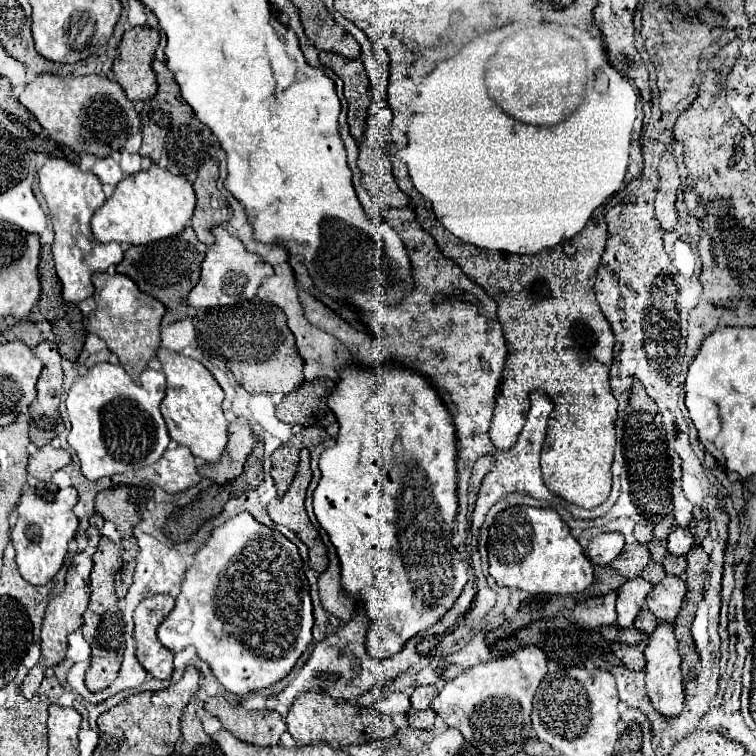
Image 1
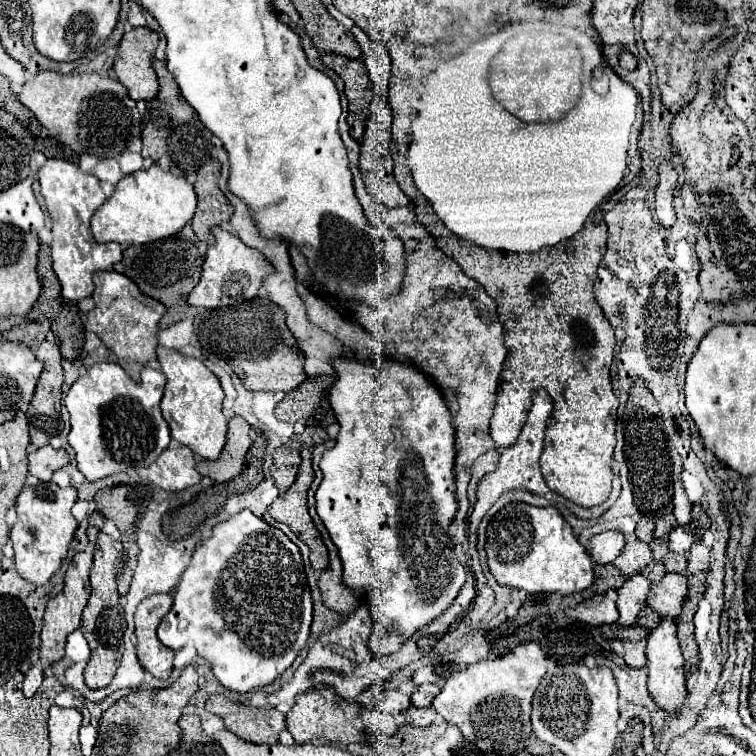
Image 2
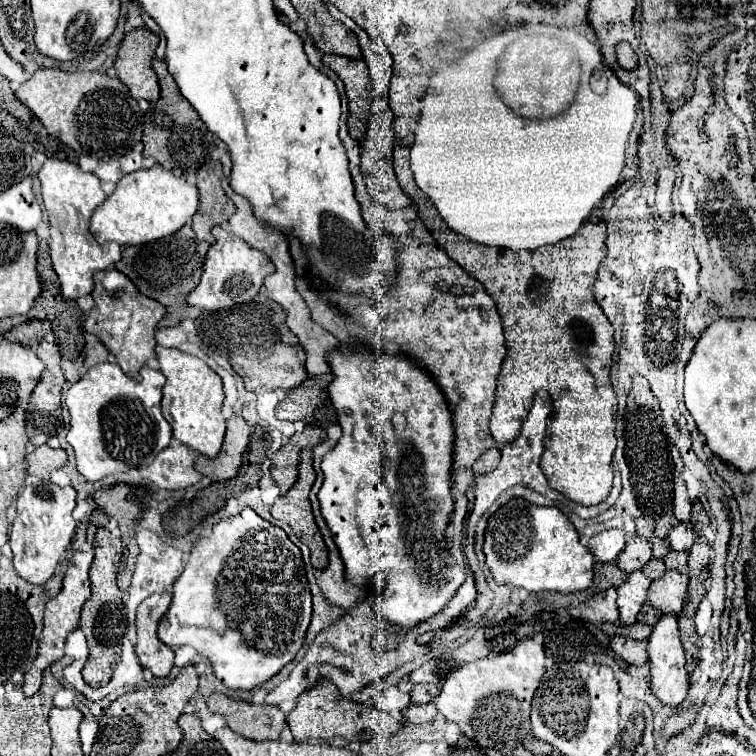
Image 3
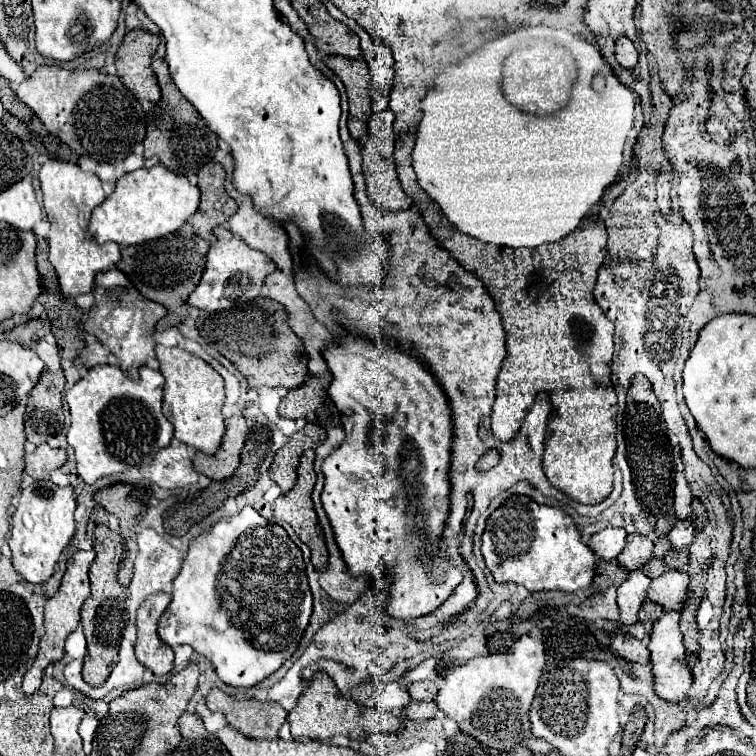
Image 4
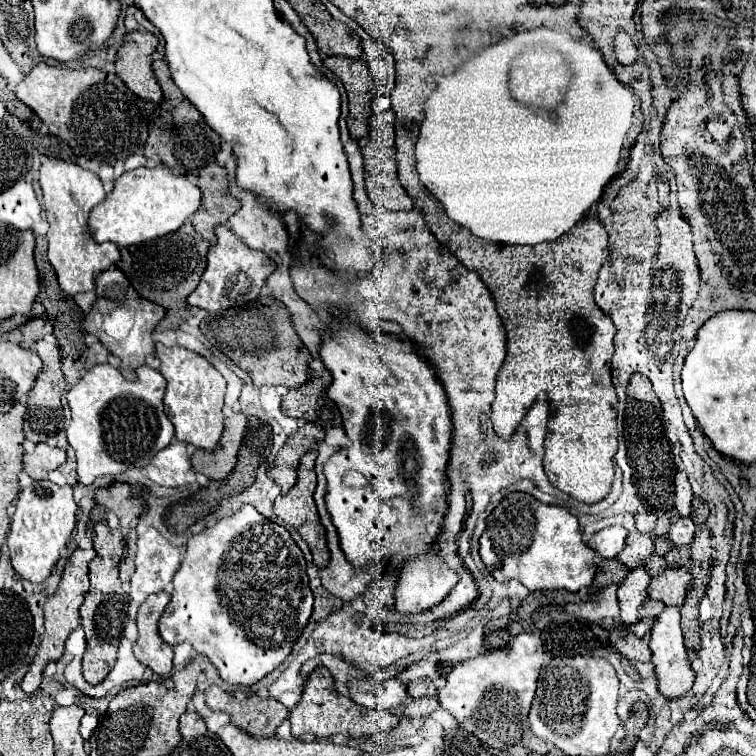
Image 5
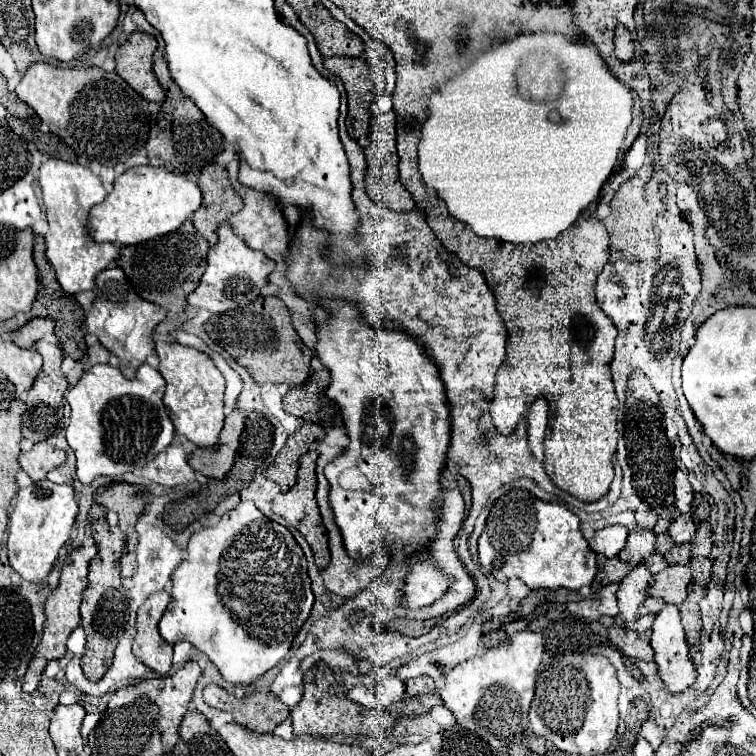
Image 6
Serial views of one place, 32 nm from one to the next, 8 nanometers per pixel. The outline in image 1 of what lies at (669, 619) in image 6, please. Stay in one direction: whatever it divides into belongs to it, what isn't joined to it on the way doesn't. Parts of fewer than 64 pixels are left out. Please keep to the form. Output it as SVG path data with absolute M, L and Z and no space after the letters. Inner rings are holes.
M670 624L658 626L652 636L648 638L648 646L644 650L646 658L646 692L656 712L660 712L666 718L674 718L682 712L684 706L684 686L682 686L682 672L680 672L680 654L678 654L678 642L674 638L674 628Z

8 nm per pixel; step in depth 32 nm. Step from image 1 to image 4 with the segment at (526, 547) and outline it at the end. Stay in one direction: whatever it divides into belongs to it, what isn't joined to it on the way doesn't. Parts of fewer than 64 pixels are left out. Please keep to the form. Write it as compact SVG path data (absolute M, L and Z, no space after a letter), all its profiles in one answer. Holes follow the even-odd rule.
M510 496L488 518L482 536L486 568L498 584L514 582L530 592L562 590L576 592L592 584L594 554L582 544L574 520L556 506L542 506L528 496Z

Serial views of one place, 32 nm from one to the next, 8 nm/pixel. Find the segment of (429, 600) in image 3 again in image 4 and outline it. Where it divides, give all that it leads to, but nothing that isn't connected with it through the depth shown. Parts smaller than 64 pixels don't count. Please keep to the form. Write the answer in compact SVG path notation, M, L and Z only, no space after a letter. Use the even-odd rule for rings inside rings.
M350 334L344 340L336 340L336 344L328 346L324 350L324 360L334 376L332 384L328 386L328 396L332 398L334 406L340 412L340 420L342 420L342 428L344 428L344 442L340 444L340 448L336 448L324 462L322 462L322 472L324 472L324 490L320 494L324 512L330 520L330 526L334 530L334 538L336 544L342 552L342 558L348 566L350 574L356 574L356 578L360 574L372 574L372 576L380 576L380 578L388 578L390 580L390 588L388 588L388 598L382 602L380 612L388 614L390 618L396 620L404 620L410 622L414 618L420 616L428 616L434 610L438 610L448 596L454 592L454 588L462 582L462 572L460 568L452 566L450 558L446 556L446 552L440 548L440 540L442 540L442 532L444 532L444 522L448 518L450 512L450 478L448 478L448 470L450 470L450 450L452 450L452 412L448 406L448 400L444 396L444 390L436 384L434 376L430 370L426 370L412 354L400 354L398 348L382 348L374 342L370 342L368 338Z

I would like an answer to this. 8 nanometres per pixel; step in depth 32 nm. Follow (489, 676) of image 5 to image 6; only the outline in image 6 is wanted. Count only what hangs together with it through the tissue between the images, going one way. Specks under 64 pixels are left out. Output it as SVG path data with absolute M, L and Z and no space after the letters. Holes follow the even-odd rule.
M524 630L524 632L516 632L510 642L500 644L500 648L490 648L482 656L460 662L446 676L446 686L438 690L442 704L454 714L460 730L472 730L472 734L476 734L476 738L484 738L484 742L488 742L492 750L528 750L524 746L524 734L528 730L528 708L534 698L542 652L544 652L542 638L536 636L534 632Z

